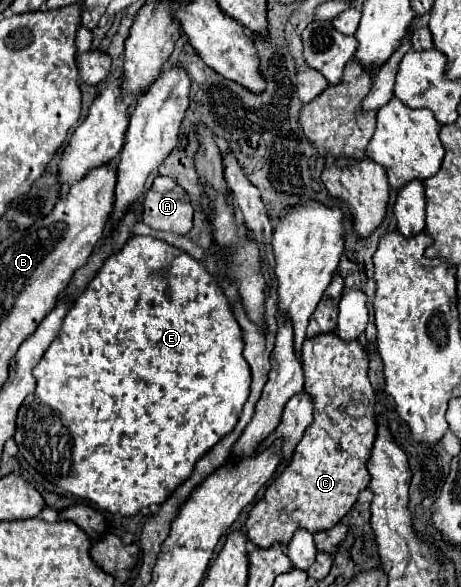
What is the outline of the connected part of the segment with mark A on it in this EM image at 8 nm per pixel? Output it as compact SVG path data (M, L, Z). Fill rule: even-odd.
M154 177L152 187L144 195L142 221L156 231L172 231L176 235L186 235L192 229L192 205L186 191L170 177Z

